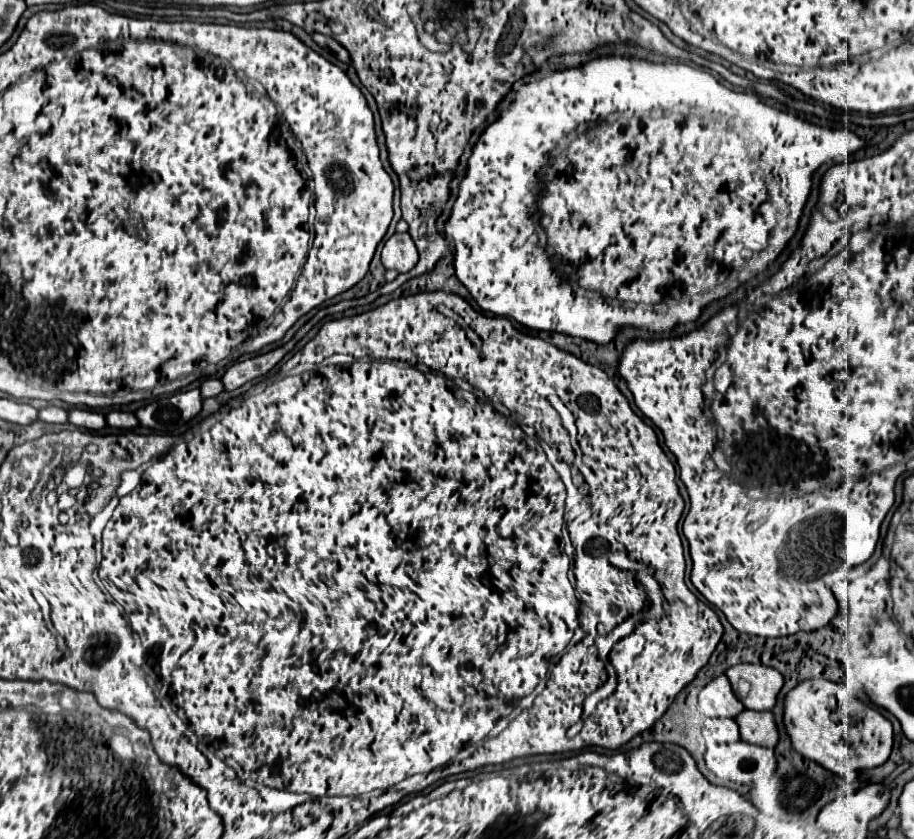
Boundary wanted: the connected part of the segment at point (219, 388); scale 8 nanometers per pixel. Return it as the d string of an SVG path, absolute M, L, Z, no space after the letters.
M206 379L206 381L202 383L202 387L200 387L200 393L202 393L204 399L206 399L206 397L216 397L216 395L220 395L222 391L224 391L224 385L222 385L220 379Z

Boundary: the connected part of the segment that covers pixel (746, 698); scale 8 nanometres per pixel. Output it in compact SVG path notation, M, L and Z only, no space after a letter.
M740 663L726 671L736 697L752 711L772 711L784 685L780 671L764 665Z

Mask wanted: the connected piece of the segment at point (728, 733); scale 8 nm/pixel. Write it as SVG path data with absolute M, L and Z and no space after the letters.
M708 719L706 721L706 733L716 743L734 743L740 741L738 725L734 719Z

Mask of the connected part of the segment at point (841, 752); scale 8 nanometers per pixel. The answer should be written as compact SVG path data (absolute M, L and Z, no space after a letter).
M808 679L788 693L784 725L798 753L839 777L842 768L845 774L848 767L860 771L884 765L894 743L893 726L888 719L856 697L846 697L844 685L824 679Z

